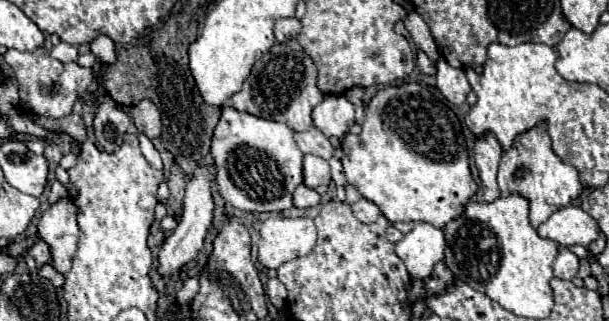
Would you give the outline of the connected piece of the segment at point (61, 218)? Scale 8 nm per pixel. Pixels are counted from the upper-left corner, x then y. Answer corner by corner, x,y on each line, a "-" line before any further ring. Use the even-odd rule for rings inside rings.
67,198
57,200
43,212
37,224
39,238
47,242
51,250
51,266
61,274
69,274
73,256
77,252
79,226
75,220
75,208

